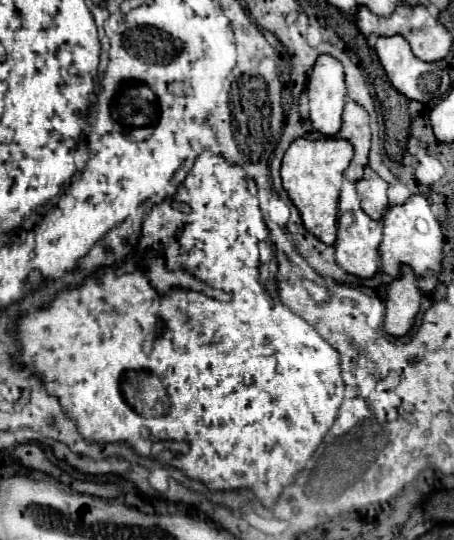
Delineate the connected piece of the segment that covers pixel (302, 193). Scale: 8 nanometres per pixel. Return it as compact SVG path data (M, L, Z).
M340 137L296 139L282 159L282 183L290 201L300 211L304 227L326 245L336 241L336 201L340 195L342 173L352 159L352 145Z

